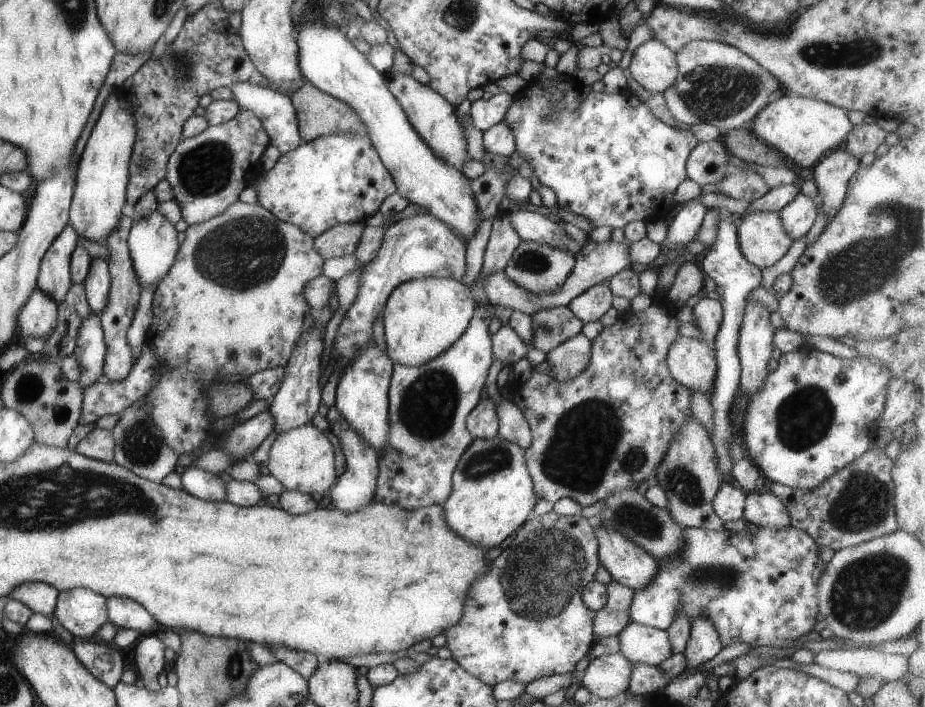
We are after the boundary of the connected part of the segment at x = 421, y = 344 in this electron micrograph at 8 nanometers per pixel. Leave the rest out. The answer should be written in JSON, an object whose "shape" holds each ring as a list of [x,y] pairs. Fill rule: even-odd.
{"shape":[[[421,277],[398,284],[382,308],[385,352],[393,363],[419,366],[439,356],[461,336],[475,302],[469,287],[443,277]]]}

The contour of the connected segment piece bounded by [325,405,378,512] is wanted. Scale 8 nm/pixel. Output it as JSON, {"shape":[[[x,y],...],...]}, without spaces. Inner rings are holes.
{"shape":[[[332,405],[326,412],[328,429],[338,440],[341,452],[345,457],[345,470],[336,478],[331,492],[330,502],[334,508],[341,511],[356,511],[372,500],[373,491],[376,487],[378,475],[378,456],[376,452],[346,423],[345,419],[338,414],[338,410]]]}

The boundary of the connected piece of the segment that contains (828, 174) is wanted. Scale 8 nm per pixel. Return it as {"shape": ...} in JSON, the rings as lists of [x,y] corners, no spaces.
{"shape":[[[843,145],[827,152],[813,166],[812,178],[821,195],[821,211],[830,220],[845,198],[848,180],[861,166],[857,157],[843,149]]]}

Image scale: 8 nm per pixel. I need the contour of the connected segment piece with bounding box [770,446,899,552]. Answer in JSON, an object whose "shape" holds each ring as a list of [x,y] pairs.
{"shape":[[[871,446],[861,456],[846,464],[840,471],[834,472],[833,476],[826,478],[811,490],[789,488],[779,483],[771,483],[770,490],[785,507],[793,528],[806,532],[817,546],[827,547],[835,552],[899,530],[893,504],[894,484],[890,473],[892,466],[892,460],[883,453],[883,449]]]}

